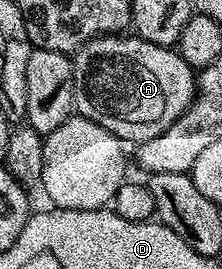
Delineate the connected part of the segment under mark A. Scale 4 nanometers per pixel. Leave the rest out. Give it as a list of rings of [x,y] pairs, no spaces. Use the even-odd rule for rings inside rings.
[[[117,33],[115,35],[97,35],[88,43],[81,43],[80,48],[71,56],[74,69],[75,114],[83,119],[102,125],[120,140],[132,145],[139,145],[150,137],[158,137],[192,104],[196,93],[196,75],[194,69],[180,55],[179,50],[162,45],[154,45],[141,39],[135,33]]]

